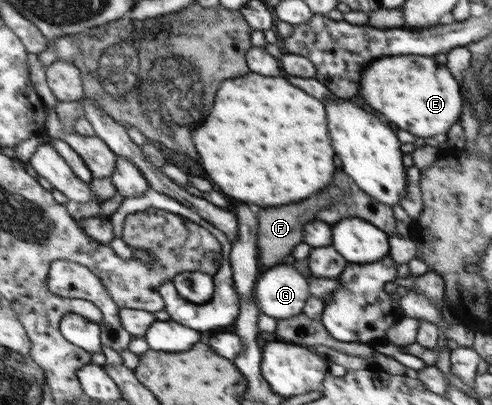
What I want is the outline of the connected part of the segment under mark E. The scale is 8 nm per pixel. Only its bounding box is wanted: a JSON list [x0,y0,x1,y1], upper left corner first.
[362,56,460,138]

